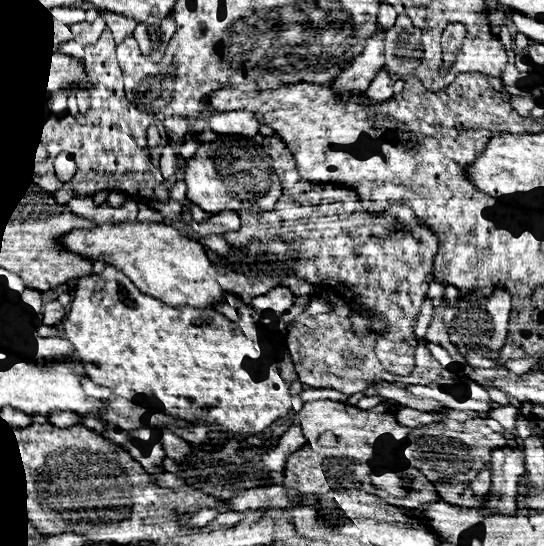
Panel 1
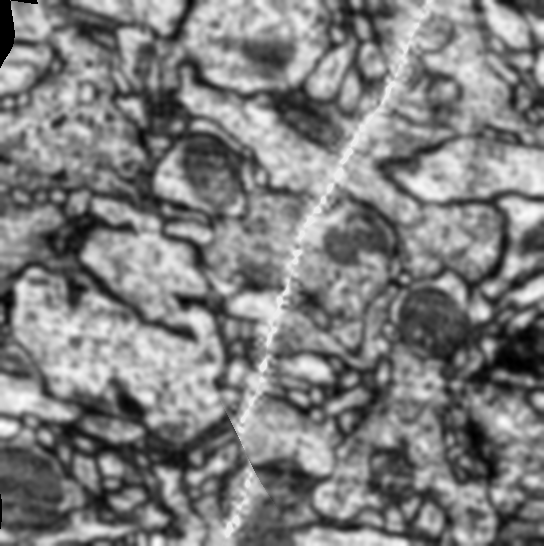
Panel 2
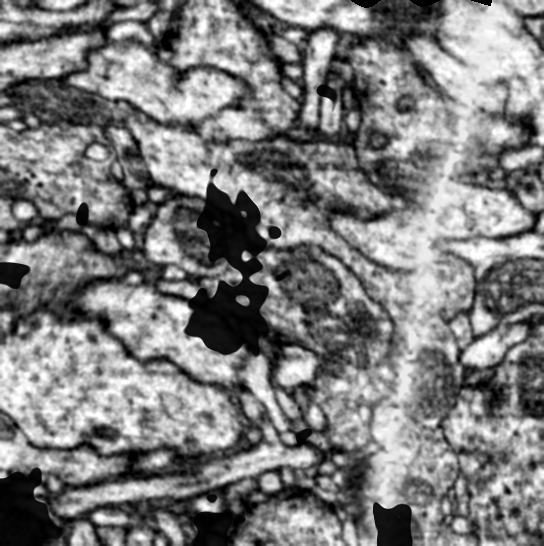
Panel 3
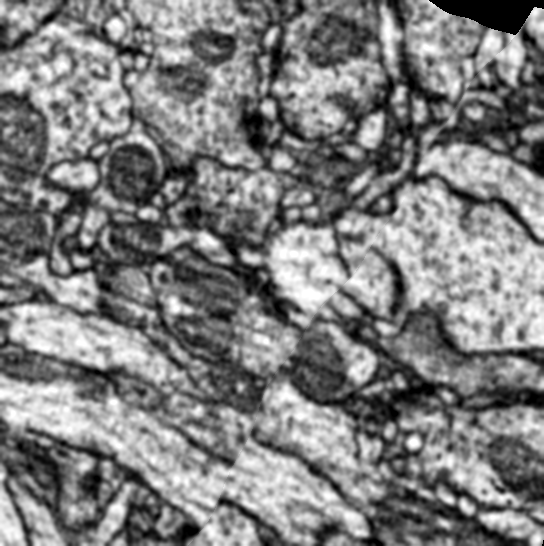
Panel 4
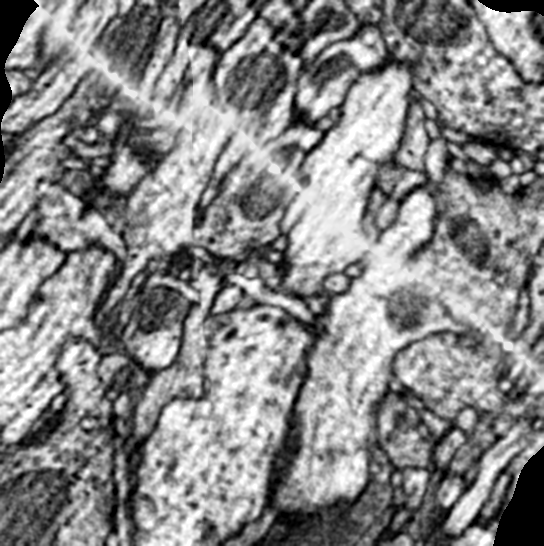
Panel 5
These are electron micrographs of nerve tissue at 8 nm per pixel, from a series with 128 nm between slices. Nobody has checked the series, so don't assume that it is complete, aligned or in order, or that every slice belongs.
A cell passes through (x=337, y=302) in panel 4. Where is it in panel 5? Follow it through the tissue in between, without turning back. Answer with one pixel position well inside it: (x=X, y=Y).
(x=230, y=296)

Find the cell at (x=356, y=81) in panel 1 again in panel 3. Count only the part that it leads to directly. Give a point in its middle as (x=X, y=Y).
(x=320, y=45)

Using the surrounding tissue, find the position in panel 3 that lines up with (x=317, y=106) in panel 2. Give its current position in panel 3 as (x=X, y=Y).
(x=296, y=161)

